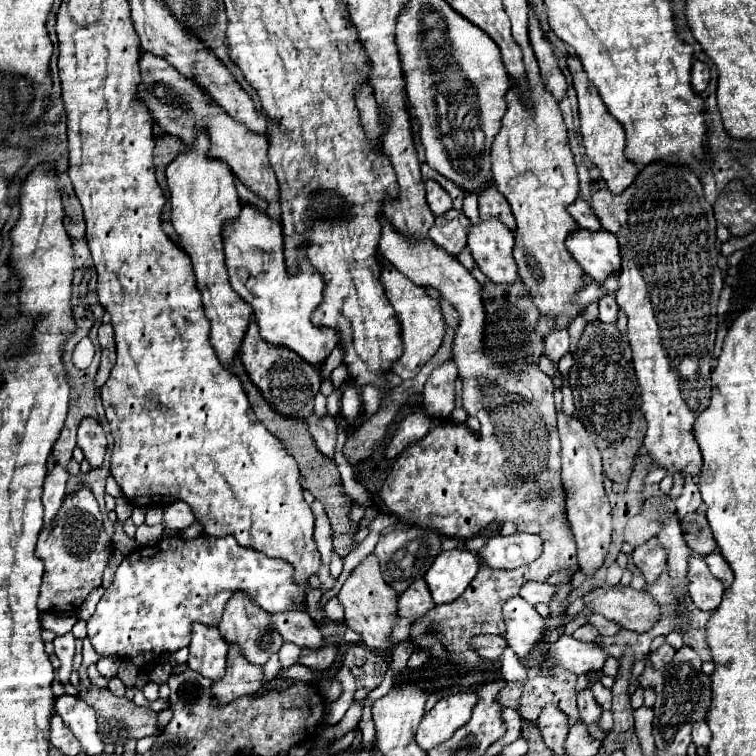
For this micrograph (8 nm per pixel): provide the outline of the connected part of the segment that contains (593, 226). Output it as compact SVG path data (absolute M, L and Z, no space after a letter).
M577 199L575 205L571 205L569 213L575 217L575 221L579 223L581 229L589 229L589 231L601 231L601 221L597 219L597 215L593 213L593 209L589 207L589 203L585 199Z

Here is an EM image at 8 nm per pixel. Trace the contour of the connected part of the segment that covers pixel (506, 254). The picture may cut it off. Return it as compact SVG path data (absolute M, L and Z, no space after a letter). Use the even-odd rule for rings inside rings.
M495 219L473 225L467 241L475 263L493 283L515 283L519 279L517 263L513 259L513 245L513 233Z

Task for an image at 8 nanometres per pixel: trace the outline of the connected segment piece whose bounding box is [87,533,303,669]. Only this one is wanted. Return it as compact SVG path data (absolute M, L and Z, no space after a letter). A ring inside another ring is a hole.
M199 535L195 539L163 539L151 547L137 547L131 551L119 569L111 587L101 597L93 617L87 621L87 631L93 649L99 657L119 657L129 659L137 669L147 667L163 653L175 653L191 643L191 625L203 623L217 627L225 603L233 593L249 595L255 605L267 613L281 613L289 609L303 609L303 593L293 583L293 569L287 561L269 559L259 551L241 547L233 535L211 537Z

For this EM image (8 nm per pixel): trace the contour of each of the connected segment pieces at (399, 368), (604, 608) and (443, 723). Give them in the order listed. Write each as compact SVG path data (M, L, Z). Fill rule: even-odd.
M389 263L383 265L383 273L381 273L381 281L387 293L387 299L391 301L393 309L397 311L399 323L401 323L401 337L403 337L403 357L393 365L393 373L397 373L401 379L413 379L419 369L437 353L437 349L443 343L447 325L441 313L441 305L439 301L431 299L427 295L427 291L419 285L415 285L413 281L409 281L403 273L399 273L395 267L391 267Z
M603 585L595 591L591 591L589 595L583 597L585 605L595 611L601 613L603 617L615 621L617 625L635 631L635 633L647 633L659 619L661 619L661 607L659 603L647 593L647 591L633 591L631 587L623 587L623 585Z
M455 693L441 699L421 721L417 729L417 745L425 751L447 741L459 727L471 719L475 693Z

